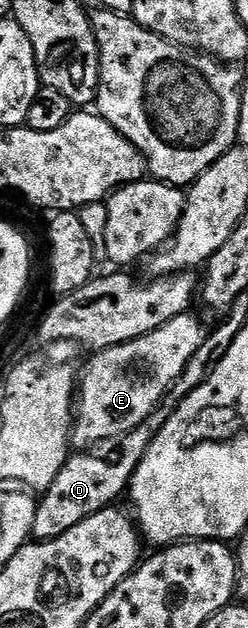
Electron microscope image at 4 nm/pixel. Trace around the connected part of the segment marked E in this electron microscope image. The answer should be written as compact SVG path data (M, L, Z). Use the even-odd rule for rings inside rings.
M188 313L165 321L161 329L145 333L145 337L92 354L87 372L84 375L82 372L77 383L72 444L79 449L91 449L94 443L118 440L141 426L152 413L160 410L162 403L159 402L170 396L175 380L181 377L185 365L189 365L189 357L201 349L208 334L208 328L203 328L195 313Z

